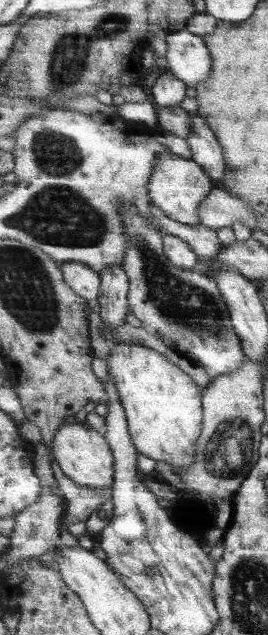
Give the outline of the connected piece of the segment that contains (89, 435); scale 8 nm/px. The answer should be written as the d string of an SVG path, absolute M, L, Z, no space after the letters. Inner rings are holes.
M86 422L65 424L57 432L53 442L53 453L56 463L63 473L75 483L88 487L93 491L104 491L114 484L115 456L109 446L108 438L96 429L92 429Z

